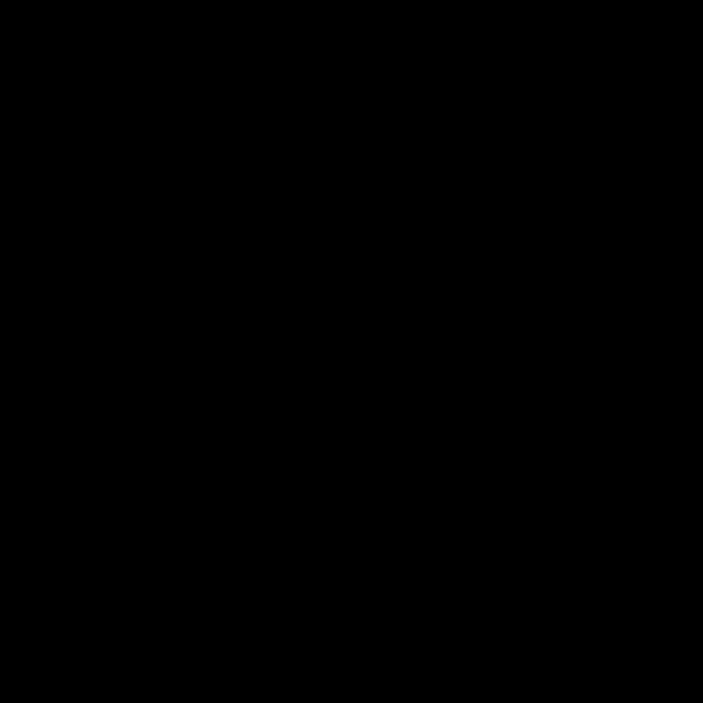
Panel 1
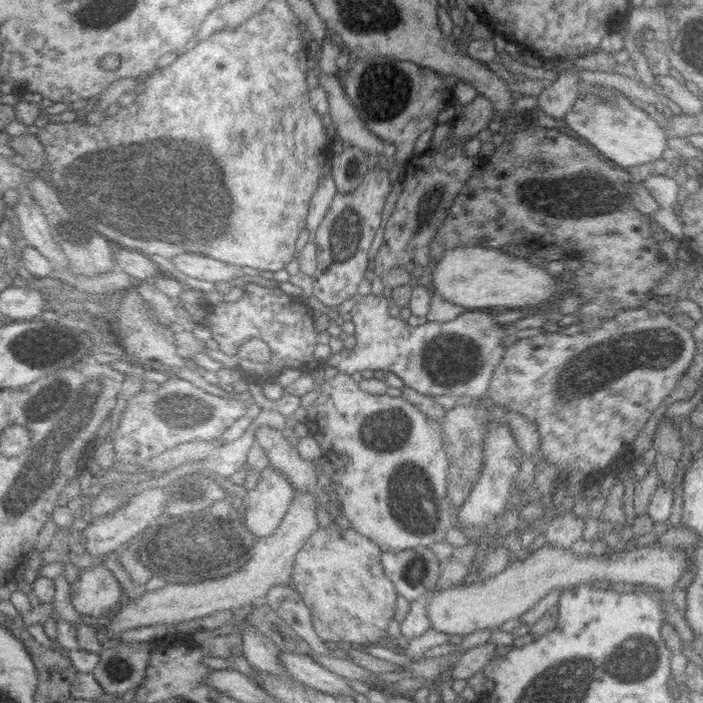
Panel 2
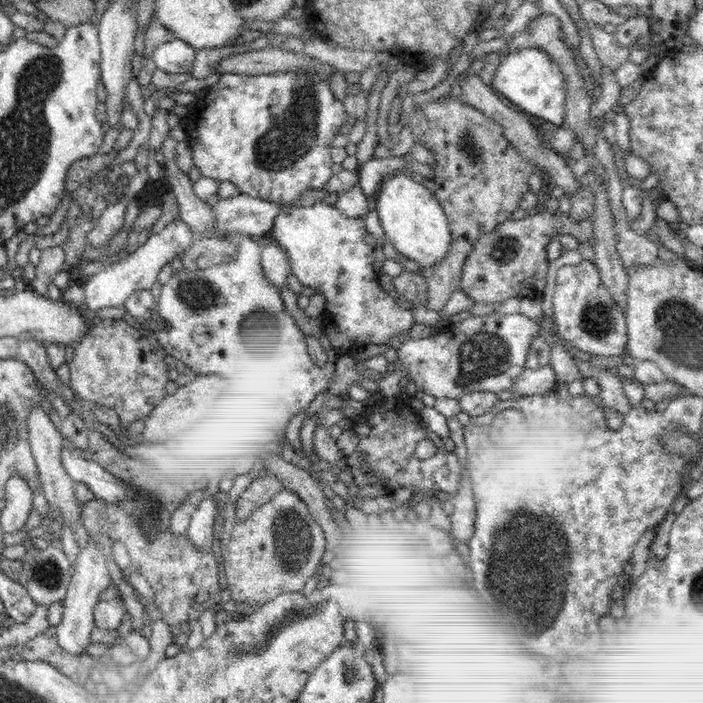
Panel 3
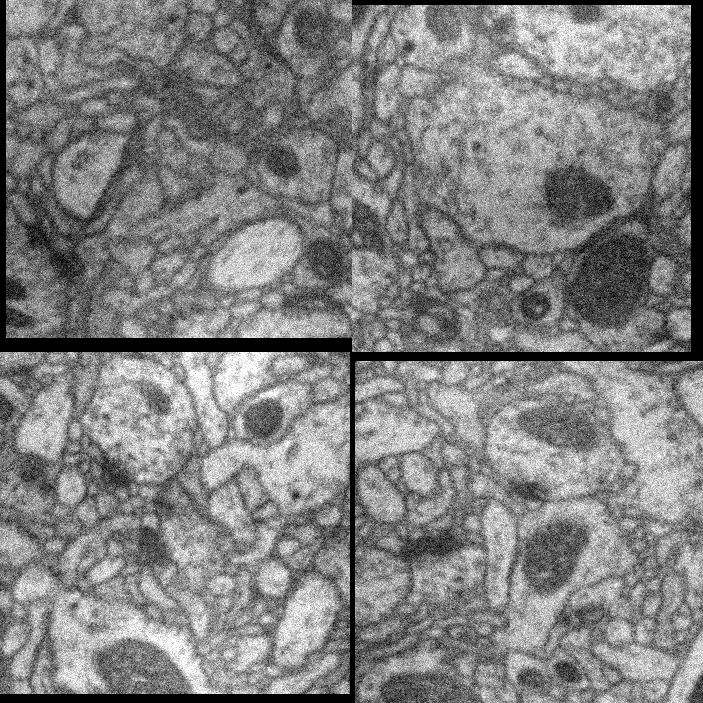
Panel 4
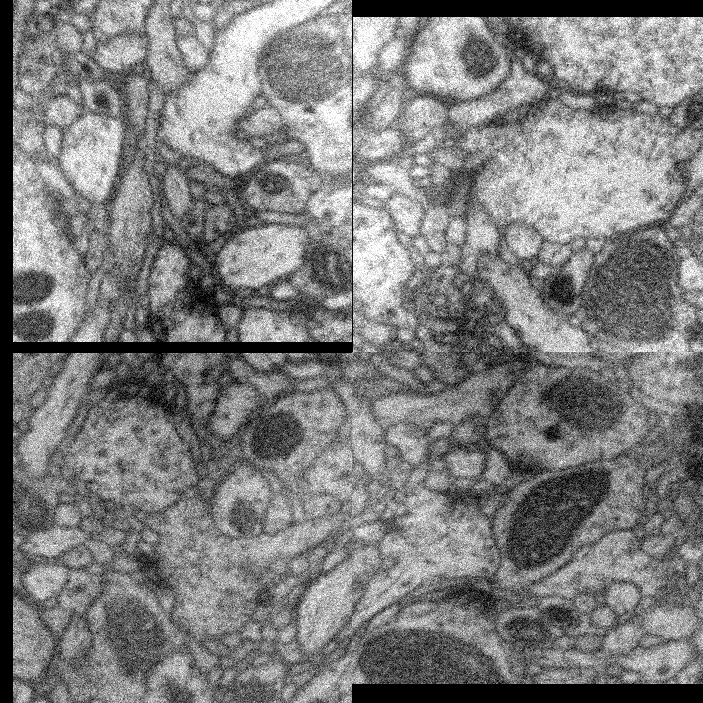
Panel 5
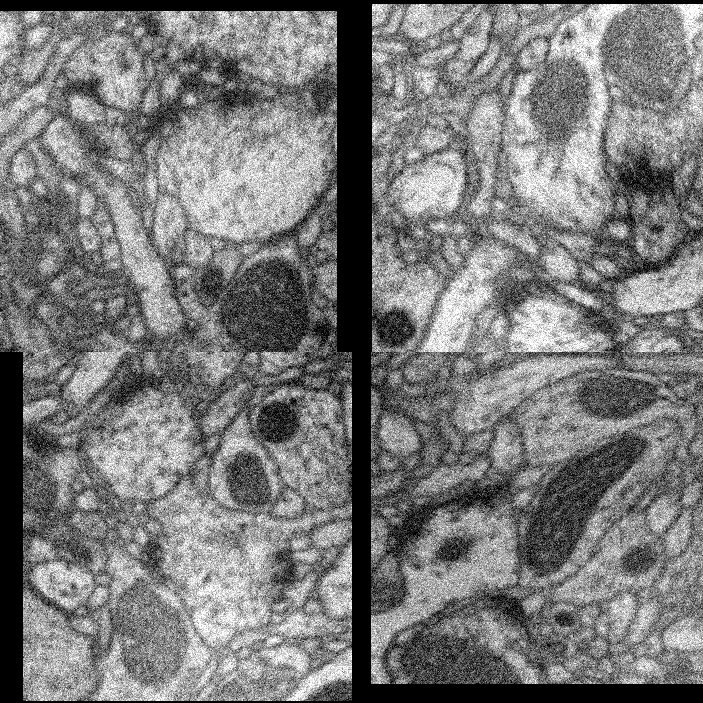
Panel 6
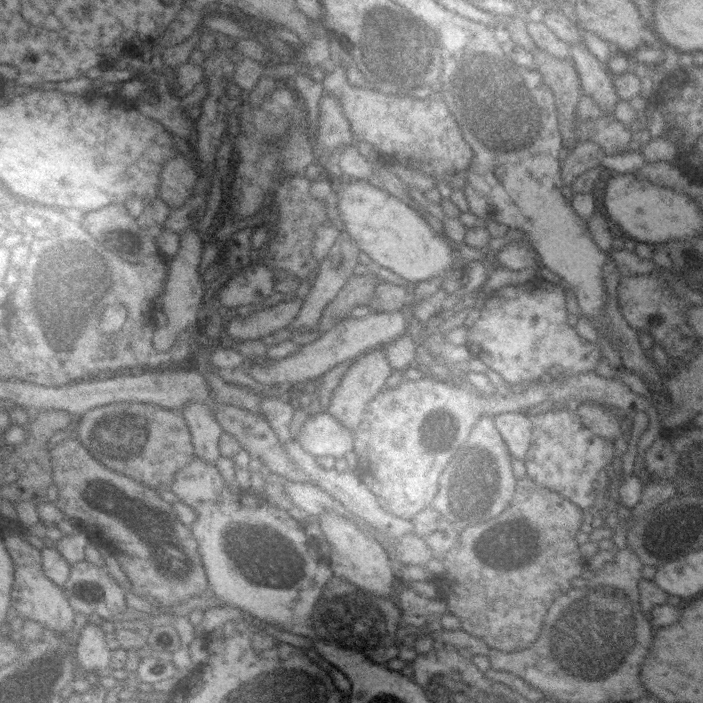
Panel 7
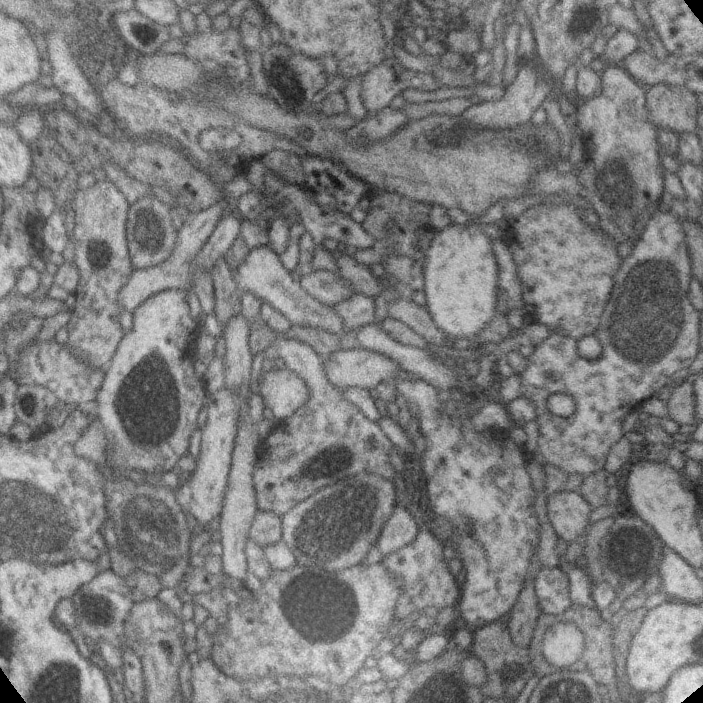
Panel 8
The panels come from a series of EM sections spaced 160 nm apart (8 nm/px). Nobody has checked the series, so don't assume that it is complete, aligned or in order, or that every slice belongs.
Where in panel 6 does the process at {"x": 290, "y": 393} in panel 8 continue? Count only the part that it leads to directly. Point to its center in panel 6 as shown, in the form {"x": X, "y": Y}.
{"x": 397, "y": 434}

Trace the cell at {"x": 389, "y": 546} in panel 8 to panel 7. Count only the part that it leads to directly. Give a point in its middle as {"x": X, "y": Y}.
{"x": 516, "y": 428}

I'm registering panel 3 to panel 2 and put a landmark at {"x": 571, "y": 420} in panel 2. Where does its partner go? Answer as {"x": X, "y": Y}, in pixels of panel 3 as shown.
{"x": 245, "y": 148}

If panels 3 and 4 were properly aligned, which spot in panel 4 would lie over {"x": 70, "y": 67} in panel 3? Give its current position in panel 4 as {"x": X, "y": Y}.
{"x": 57, "y": 610}

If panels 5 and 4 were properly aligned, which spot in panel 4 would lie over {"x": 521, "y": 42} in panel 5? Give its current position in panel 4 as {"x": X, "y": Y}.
{"x": 489, "y": 19}

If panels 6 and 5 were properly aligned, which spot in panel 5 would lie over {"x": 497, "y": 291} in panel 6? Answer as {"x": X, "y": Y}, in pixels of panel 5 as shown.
{"x": 141, "y": 277}

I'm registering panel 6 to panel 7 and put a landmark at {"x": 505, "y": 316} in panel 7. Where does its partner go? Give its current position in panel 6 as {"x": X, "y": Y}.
{"x": 582, "y": 329}

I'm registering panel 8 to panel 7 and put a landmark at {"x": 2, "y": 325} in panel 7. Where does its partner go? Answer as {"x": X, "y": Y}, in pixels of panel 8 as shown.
{"x": 135, "y": 58}

